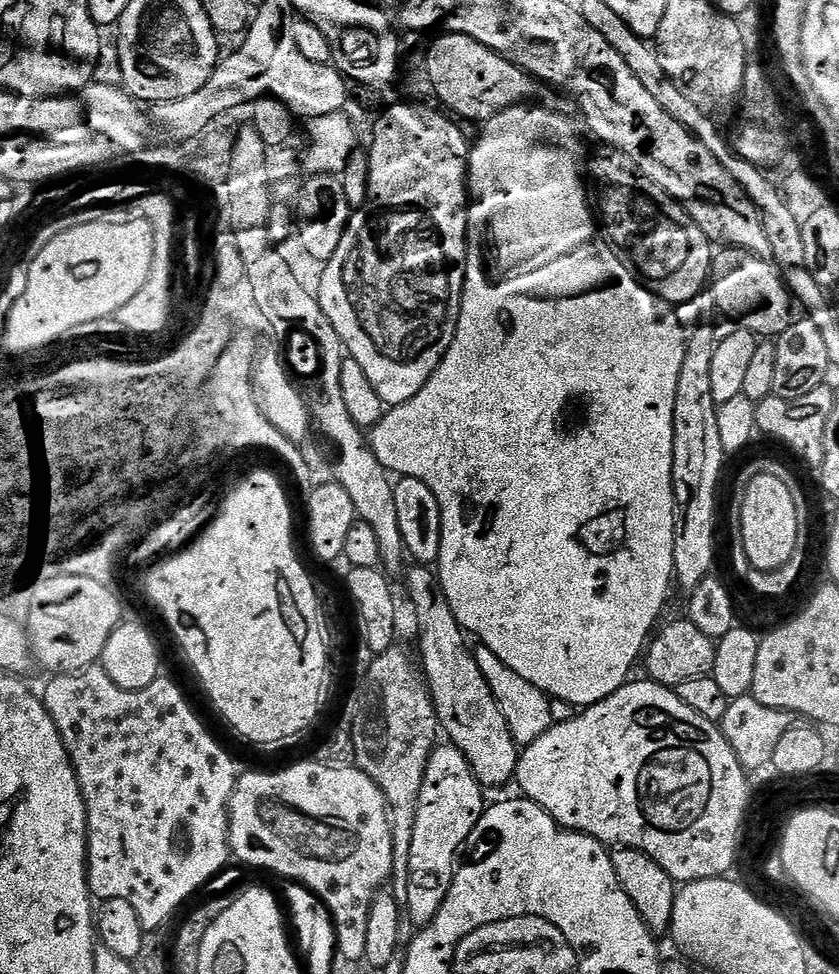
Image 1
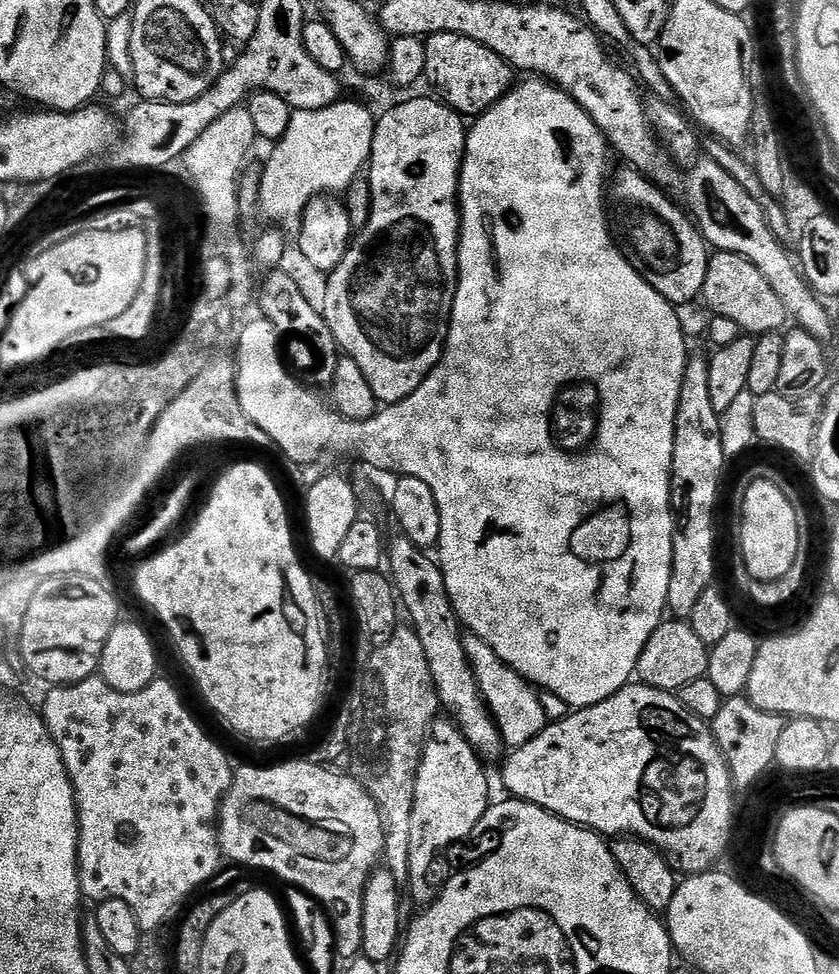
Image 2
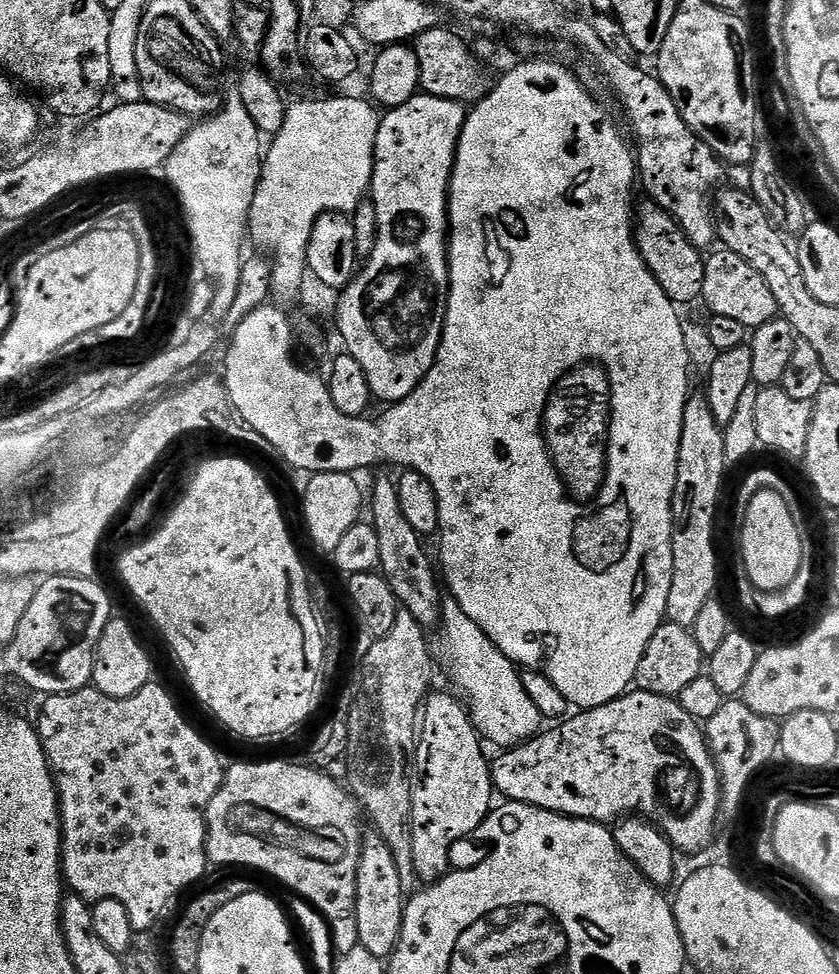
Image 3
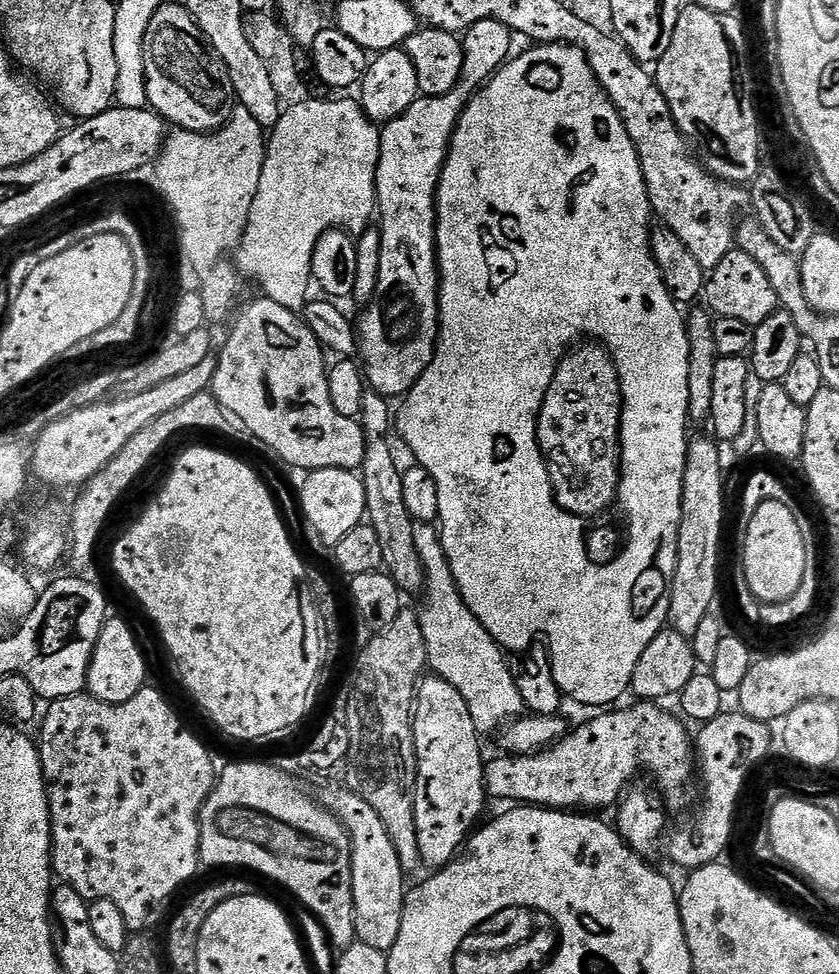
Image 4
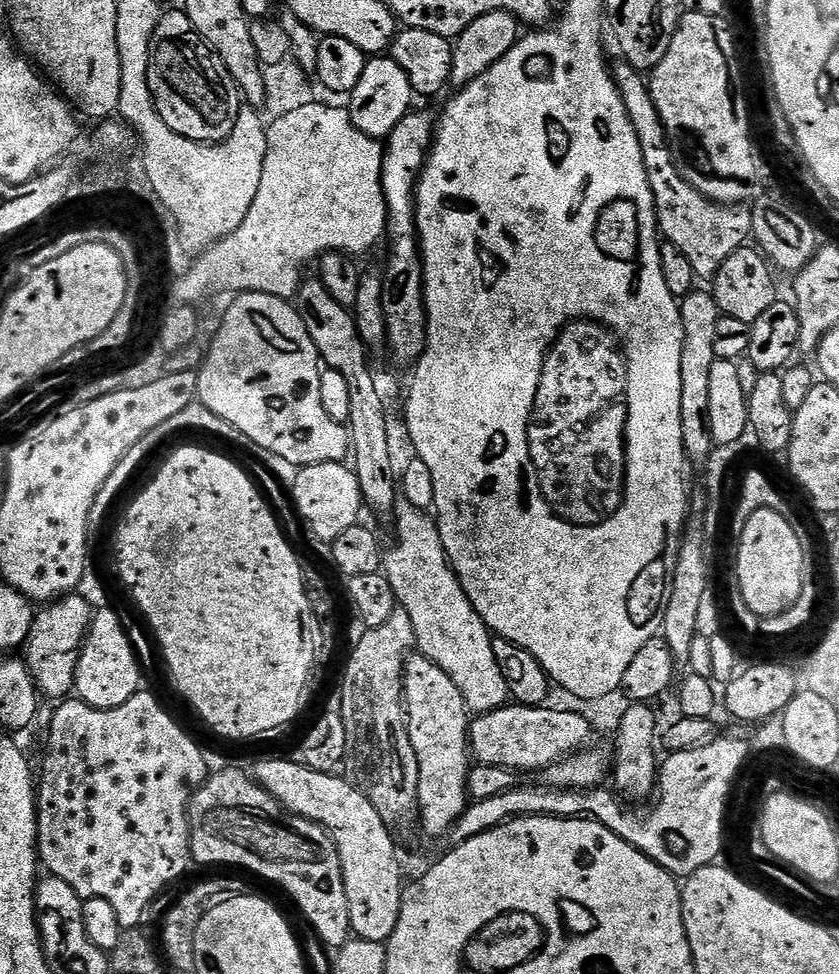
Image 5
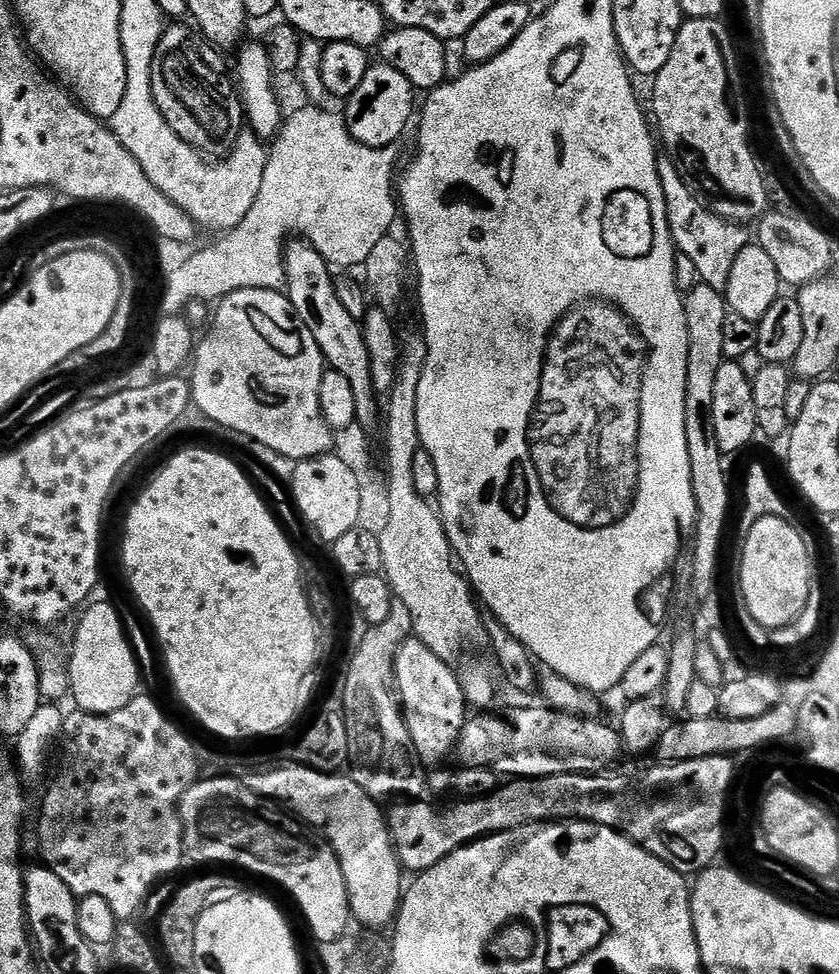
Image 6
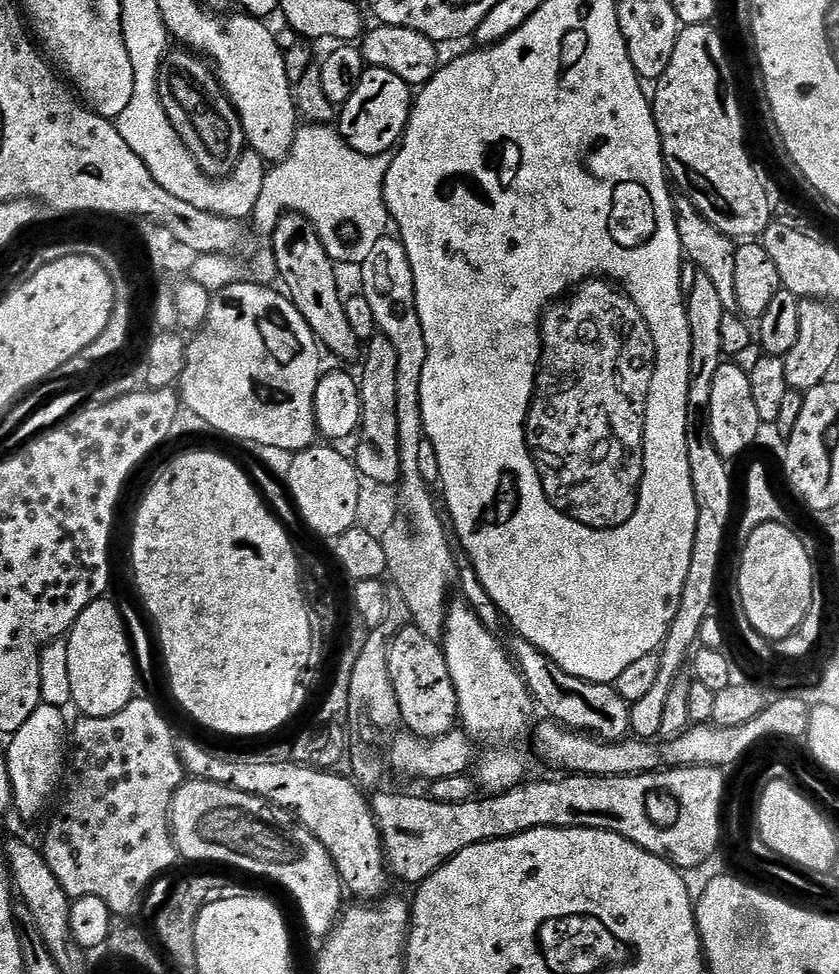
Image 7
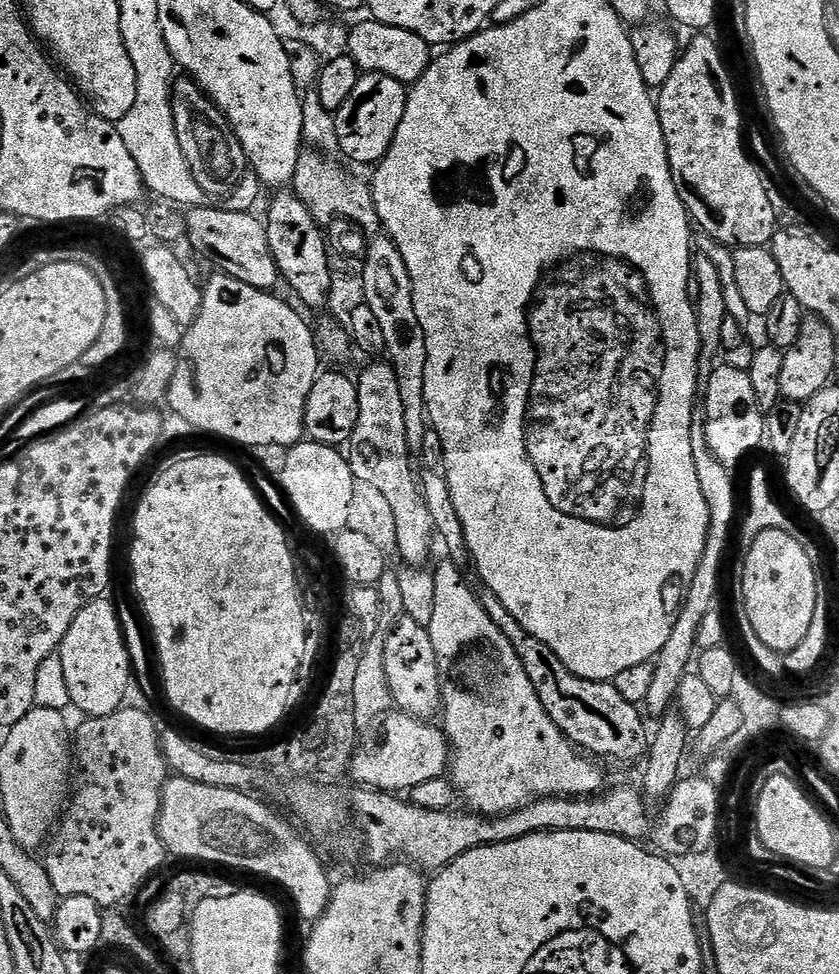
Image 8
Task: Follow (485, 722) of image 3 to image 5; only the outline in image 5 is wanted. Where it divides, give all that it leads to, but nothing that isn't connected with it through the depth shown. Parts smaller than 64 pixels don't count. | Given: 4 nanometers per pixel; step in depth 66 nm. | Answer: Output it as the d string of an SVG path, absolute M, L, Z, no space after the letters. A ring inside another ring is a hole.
M407 502L397 503L394 519L396 545L385 551L382 572L394 590L397 605L404 608L406 614L410 614L410 622L414 622L414 638L419 655L430 658L434 666L450 674L454 686L462 690L462 698L468 704L469 713L493 712L504 707L509 703L510 697L506 678L503 677L498 659L494 656L493 635L482 622L478 610L470 606L470 598L466 598L466 590L462 590L460 578L448 561L448 555L442 546L442 534L435 519L425 509L416 508Z

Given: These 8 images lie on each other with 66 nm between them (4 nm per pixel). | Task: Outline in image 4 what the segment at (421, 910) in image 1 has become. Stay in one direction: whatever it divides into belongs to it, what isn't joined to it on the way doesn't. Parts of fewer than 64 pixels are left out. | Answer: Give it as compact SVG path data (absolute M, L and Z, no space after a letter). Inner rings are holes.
M435 674L421 679L420 686L416 689L412 733L416 751L416 792L412 797L414 826L418 830L418 850L422 850L422 858L428 869L439 870L457 859L456 851L463 844L465 847L470 833L477 827L476 819L484 812L486 756L480 753L482 734L474 726L474 718L470 718L470 709L466 707L462 694L458 694L458 690L450 686L450 682Z

